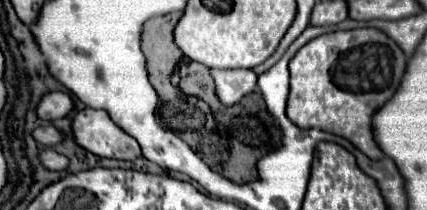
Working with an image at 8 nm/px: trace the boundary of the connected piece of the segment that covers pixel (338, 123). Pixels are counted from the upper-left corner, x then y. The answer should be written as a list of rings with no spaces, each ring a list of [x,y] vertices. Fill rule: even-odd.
[[[377,28],[339,30],[305,44],[289,62],[291,90],[287,116],[301,128],[319,128],[339,134],[363,150],[371,160],[381,160],[383,150],[373,136],[373,114],[389,102],[407,70],[407,56]]]

